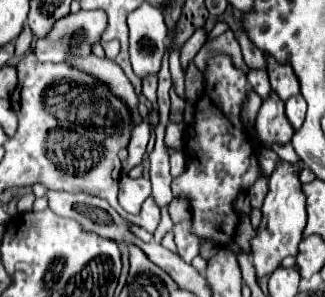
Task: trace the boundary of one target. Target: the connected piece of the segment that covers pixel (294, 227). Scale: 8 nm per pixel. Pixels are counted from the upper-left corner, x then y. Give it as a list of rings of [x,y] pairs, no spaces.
[[[282,161],[270,175],[270,191],[262,205],[262,221],[260,221],[260,227],[256,229],[256,235],[250,239],[250,255],[252,255],[252,263],[258,279],[264,275],[270,275],[282,263],[284,257],[298,253],[298,243],[302,241],[302,231],[306,225],[306,207],[304,207],[306,201],[304,201],[302,185],[296,177],[300,169],[302,169],[302,163],[290,165]]]

